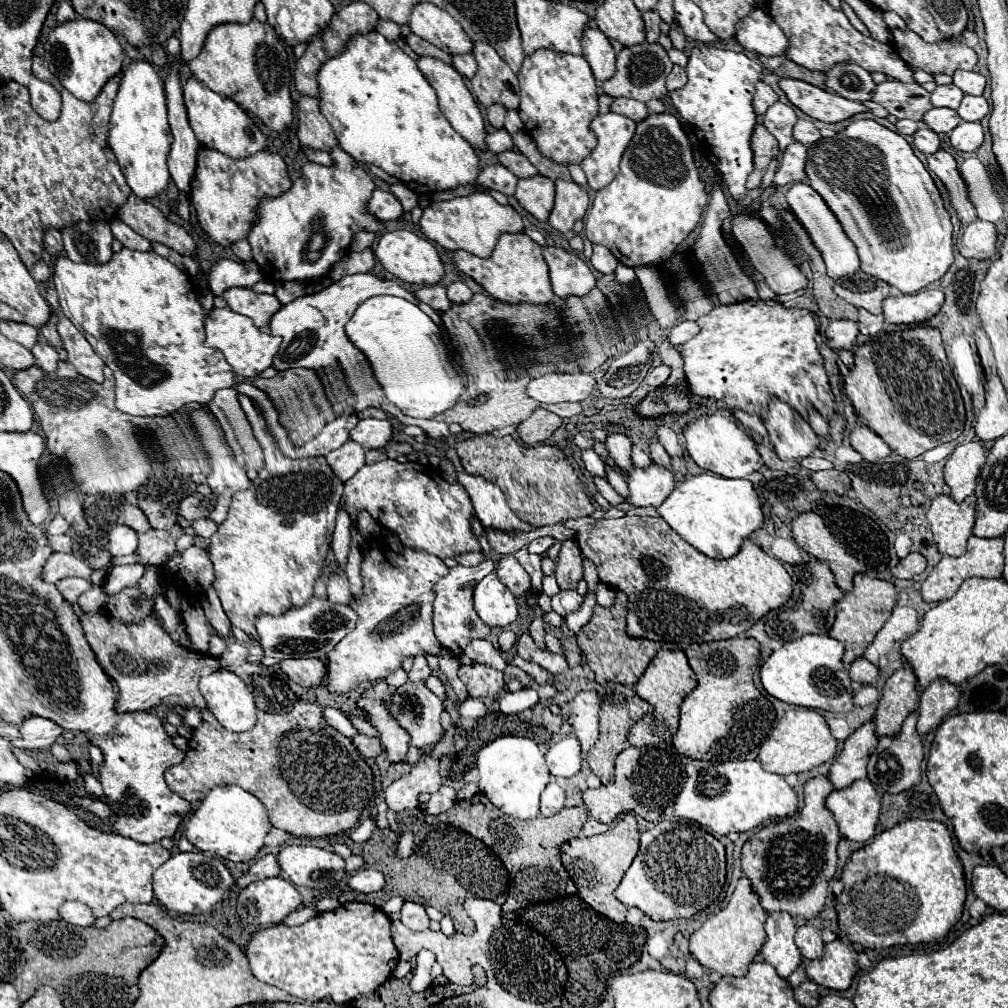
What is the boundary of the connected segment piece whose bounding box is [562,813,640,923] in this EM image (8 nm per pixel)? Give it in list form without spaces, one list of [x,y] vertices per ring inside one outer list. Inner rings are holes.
[[[624,813],[606,833],[592,835],[586,839],[570,839],[562,845],[562,865],[574,881],[580,897],[600,915],[612,919],[614,923],[626,921],[626,905],[622,905],[614,897],[614,889],[618,887],[618,881],[622,881],[622,873],[626,873],[638,853],[638,839],[640,831],[636,817]]]

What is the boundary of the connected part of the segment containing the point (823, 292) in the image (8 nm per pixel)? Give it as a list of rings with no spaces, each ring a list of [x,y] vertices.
[[[814,259],[812,261],[814,265],[814,285],[812,285],[812,291],[814,291],[814,297],[816,297],[816,303],[822,311],[822,315],[826,315],[828,319],[850,319],[850,321],[856,321],[858,317],[858,309],[850,303],[846,303],[842,297],[838,297],[834,291],[832,291],[832,285],[834,281],[826,275],[826,267],[822,263],[822,259]]]

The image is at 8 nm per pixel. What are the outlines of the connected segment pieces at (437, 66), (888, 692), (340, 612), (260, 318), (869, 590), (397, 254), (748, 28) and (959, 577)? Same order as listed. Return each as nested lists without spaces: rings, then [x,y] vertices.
[[[420,57],[418,59],[418,69],[424,73],[424,77],[428,79],[428,83],[434,87],[434,91],[438,93],[438,101],[440,101],[440,111],[444,113],[444,117],[450,121],[450,125],[476,149],[476,151],[486,151],[486,125],[482,119],[482,113],[478,109],[476,99],[472,97],[472,93],[468,91],[468,87],[464,85],[462,75],[452,67],[446,65],[434,57]]]
[[[900,669],[886,681],[874,713],[876,737],[896,735],[904,719],[918,709],[920,693],[916,685],[918,683],[912,669]]]
[[[312,597],[304,607],[294,607],[286,611],[284,615],[258,615],[256,617],[256,629],[258,629],[258,641],[264,649],[266,657],[276,657],[278,661],[290,659],[290,657],[324,657],[328,655],[336,643],[346,637],[358,621],[358,615],[350,605],[338,605],[328,599]]]
[[[238,287],[222,293],[222,299],[228,303],[232,311],[248,315],[258,328],[269,325],[270,317],[282,307],[274,295],[264,295],[252,289],[238,289]]]
[[[858,573],[854,577],[854,589],[850,593],[846,593],[838,603],[836,603],[836,621],[830,629],[830,637],[838,639],[840,643],[844,643],[846,651],[844,651],[844,665],[848,667],[854,659],[862,657],[864,649],[874,641],[876,633],[882,629],[882,625],[886,623],[886,619],[890,617],[894,605],[896,605],[896,587],[890,581],[882,581],[882,579],[872,579],[864,573]]]
[[[398,229],[398,231],[384,233],[380,237],[376,249],[374,249],[374,255],[384,265],[386,271],[390,271],[392,275],[396,275],[398,279],[402,279],[406,283],[436,285],[444,277],[444,265],[438,257],[438,251],[434,249],[434,245],[428,239],[422,239],[420,235],[416,235],[408,229]]]
[[[754,9],[746,15],[736,27],[736,39],[746,51],[754,51],[758,55],[784,55],[790,41],[784,31],[774,23],[766,9]]]
[[[970,537],[968,539],[968,551],[962,557],[942,557],[942,561],[934,567],[934,571],[928,575],[928,579],[922,583],[922,599],[926,603],[936,603],[936,601],[946,601],[950,599],[960,583],[968,577],[984,577],[984,579],[996,579],[1002,575],[1004,569],[1004,541],[998,539],[982,539],[982,537]]]

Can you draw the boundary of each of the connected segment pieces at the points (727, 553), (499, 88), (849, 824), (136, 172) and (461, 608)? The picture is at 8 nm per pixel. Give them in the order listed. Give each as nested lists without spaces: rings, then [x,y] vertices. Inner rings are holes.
[[[716,473],[690,477],[658,507],[660,517],[694,549],[712,559],[730,559],[740,551],[744,539],[764,525],[760,499],[748,479],[726,479]]]
[[[486,41],[474,43],[478,71],[472,77],[472,93],[484,105],[502,103],[506,109],[518,109],[518,79],[512,69],[500,59],[494,47]]]
[[[860,779],[848,789],[832,791],[826,797],[826,809],[838,823],[844,839],[866,843],[874,837],[880,813],[880,795],[868,779]]]
[[[132,61],[122,75],[122,83],[114,101],[112,117],[110,117],[110,147],[118,159],[118,165],[122,167],[122,173],[132,189],[134,195],[148,199],[156,197],[162,193],[168,183],[170,183],[170,173],[168,173],[168,153],[172,145],[172,133],[168,125],[168,115],[166,115],[166,95],[164,95],[164,83],[158,77],[156,69],[148,61]]]
[[[490,559],[482,561],[476,567],[462,567],[456,565],[450,569],[450,573],[446,577],[442,577],[436,585],[436,599],[434,599],[434,613],[432,613],[432,625],[434,625],[434,635],[440,641],[440,645],[450,651],[452,655],[462,655],[462,651],[466,649],[466,645],[472,639],[484,639],[490,633],[490,627],[478,617],[478,613],[474,611],[472,605],[472,593],[476,583],[480,583],[488,573],[494,571],[494,563]]]

